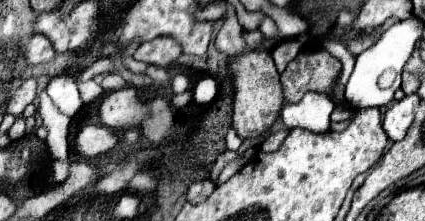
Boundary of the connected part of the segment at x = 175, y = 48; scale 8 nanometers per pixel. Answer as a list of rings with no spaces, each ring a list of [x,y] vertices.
[[[158,36],[154,40],[146,40],[134,52],[134,60],[156,64],[156,66],[170,66],[182,54],[182,46],[172,36]]]

